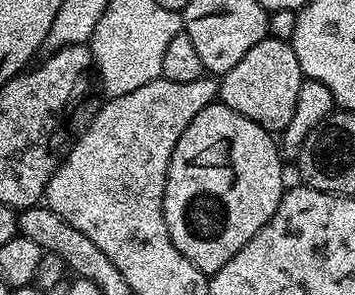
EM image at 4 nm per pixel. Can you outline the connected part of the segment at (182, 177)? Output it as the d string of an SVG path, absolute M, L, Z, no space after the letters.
M220 103L199 111L199 115L187 123L187 131L179 135L165 180L163 211L171 243L175 243L180 253L195 263L201 273L217 273L219 267L234 257L266 225L271 215L275 215L286 191L280 174L283 164L280 152L282 150L270 130Z

